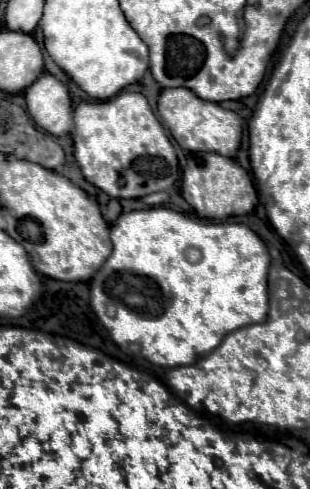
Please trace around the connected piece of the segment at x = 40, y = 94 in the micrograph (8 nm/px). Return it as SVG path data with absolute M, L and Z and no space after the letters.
M42 72L38 80L24 90L28 114L42 130L64 136L72 126L72 102L68 88L52 74Z

